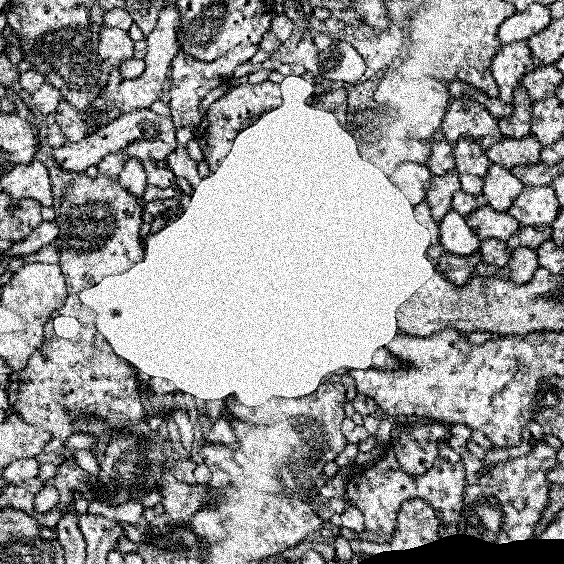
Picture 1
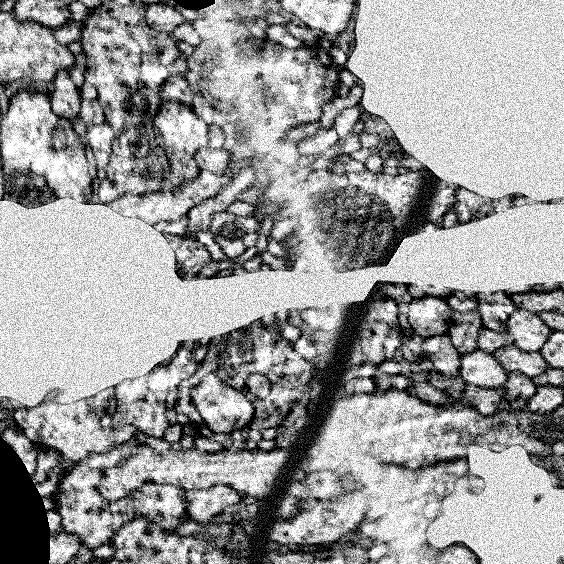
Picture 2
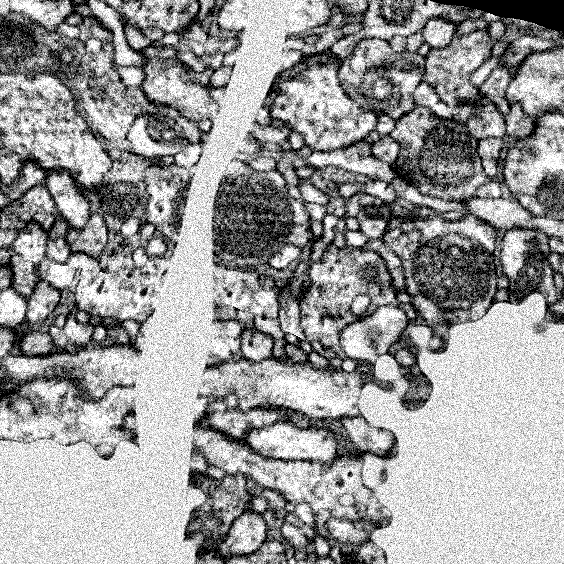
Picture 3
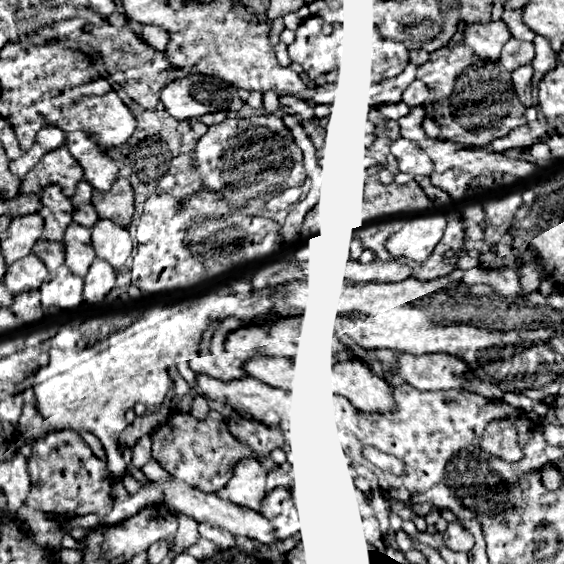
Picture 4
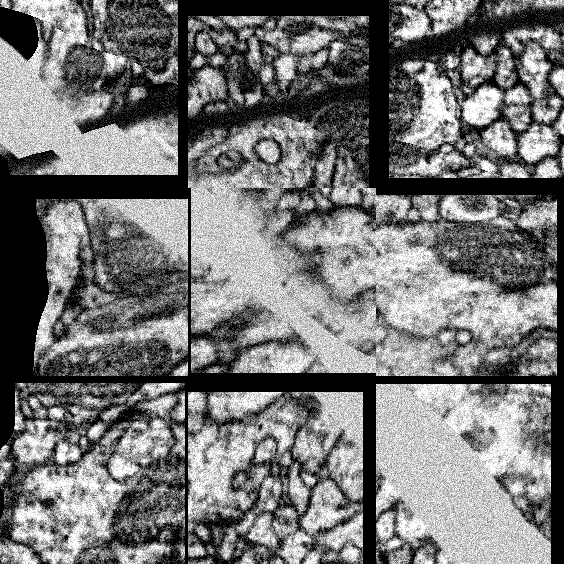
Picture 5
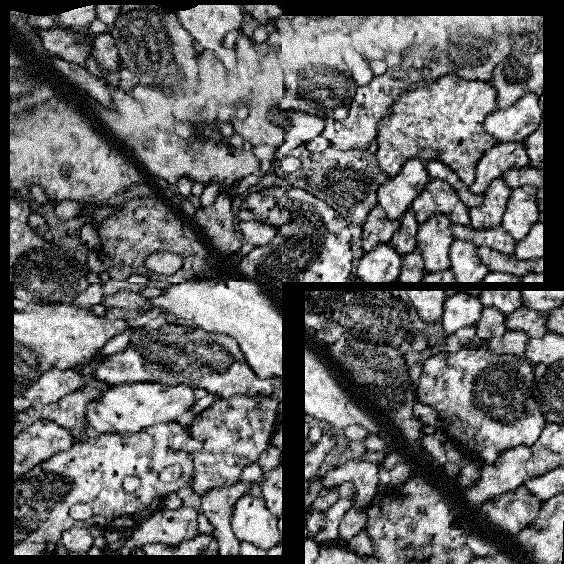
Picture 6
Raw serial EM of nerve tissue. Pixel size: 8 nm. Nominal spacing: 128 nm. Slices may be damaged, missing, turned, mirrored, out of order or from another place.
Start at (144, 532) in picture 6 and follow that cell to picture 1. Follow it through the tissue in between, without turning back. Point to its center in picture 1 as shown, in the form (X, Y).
(264, 522)

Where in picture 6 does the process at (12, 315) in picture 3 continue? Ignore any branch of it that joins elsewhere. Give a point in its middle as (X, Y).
(460, 310)

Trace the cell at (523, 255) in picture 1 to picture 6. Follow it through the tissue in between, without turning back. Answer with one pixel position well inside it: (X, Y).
(514, 342)

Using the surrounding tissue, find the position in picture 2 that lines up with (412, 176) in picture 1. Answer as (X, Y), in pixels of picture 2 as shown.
(429, 305)

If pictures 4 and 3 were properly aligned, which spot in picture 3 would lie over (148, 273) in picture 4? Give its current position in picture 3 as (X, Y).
(88, 297)

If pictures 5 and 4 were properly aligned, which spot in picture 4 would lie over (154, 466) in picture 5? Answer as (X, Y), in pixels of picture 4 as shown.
(490, 465)

